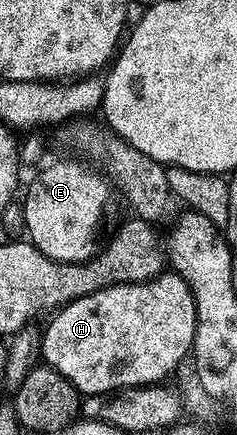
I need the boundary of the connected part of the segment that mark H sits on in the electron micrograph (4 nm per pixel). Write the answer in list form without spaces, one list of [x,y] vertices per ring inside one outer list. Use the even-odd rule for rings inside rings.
[[[160,273],[143,283],[114,283],[72,303],[64,303],[50,316],[51,324],[43,335],[43,343],[41,339],[42,362],[61,372],[84,396],[106,396],[132,387],[155,385],[175,359],[192,354],[196,318],[193,293],[179,275]]]

